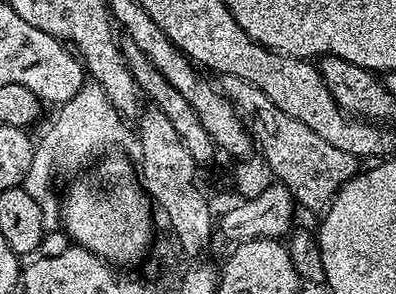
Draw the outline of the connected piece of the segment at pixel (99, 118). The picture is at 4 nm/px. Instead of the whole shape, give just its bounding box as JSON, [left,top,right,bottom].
[22,82,128,229]

